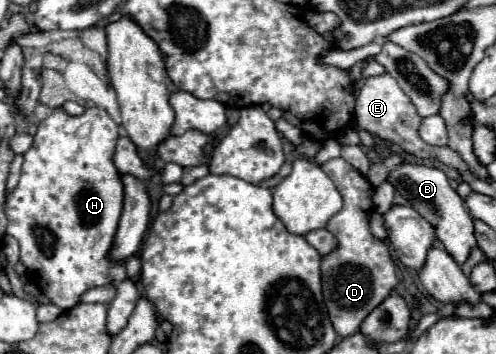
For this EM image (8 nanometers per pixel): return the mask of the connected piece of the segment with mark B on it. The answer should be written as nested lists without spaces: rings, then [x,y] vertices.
[[[404,162],[386,176],[386,182],[390,182],[396,188],[396,192],[402,198],[406,198],[436,228],[436,236],[444,244],[446,252],[450,252],[450,256],[454,256],[454,260],[458,264],[464,264],[472,246],[476,246],[474,222],[472,222],[468,210],[464,208],[462,198],[452,190],[446,174],[432,166]]]

